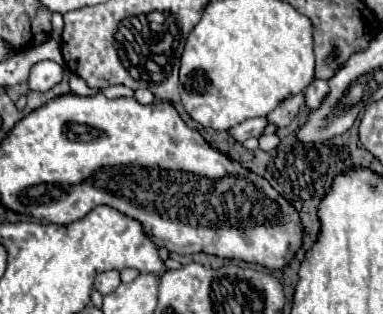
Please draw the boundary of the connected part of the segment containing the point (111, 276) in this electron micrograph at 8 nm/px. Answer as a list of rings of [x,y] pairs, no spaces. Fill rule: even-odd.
[[[117,269],[113,271],[103,271],[95,277],[95,289],[101,291],[101,295],[109,295],[111,291],[115,291],[121,283],[121,275]]]

